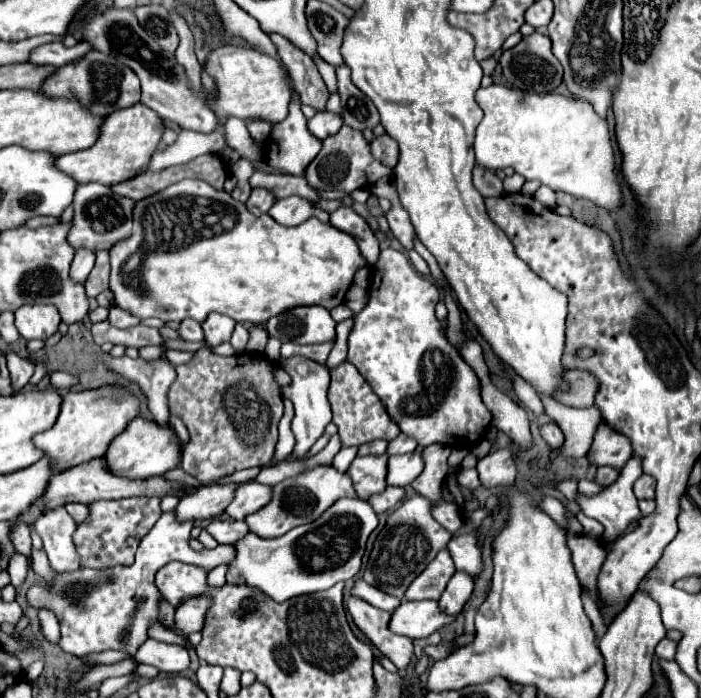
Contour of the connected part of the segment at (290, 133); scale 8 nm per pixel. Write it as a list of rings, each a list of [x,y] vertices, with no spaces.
[[[299,95],[291,101],[289,115],[283,123],[273,125],[273,131],[265,143],[267,163],[273,169],[285,169],[291,175],[305,175],[309,163],[321,151],[321,141],[307,131],[307,119],[301,113]]]

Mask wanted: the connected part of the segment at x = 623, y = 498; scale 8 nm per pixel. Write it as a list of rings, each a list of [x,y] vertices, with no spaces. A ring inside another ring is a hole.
[[[631,457],[631,459],[627,461],[623,473],[619,475],[619,479],[617,479],[611,487],[603,489],[603,491],[597,493],[597,495],[589,495],[589,497],[577,493],[577,503],[579,503],[581,511],[583,511],[587,517],[597,519],[597,521],[605,527],[603,539],[605,539],[607,543],[611,543],[611,541],[615,541],[619,535],[623,535],[625,529],[629,527],[629,523],[641,519],[641,511],[639,511],[639,507],[637,507],[637,497],[635,497],[635,493],[633,493],[633,483],[635,483],[641,475],[643,475],[643,469],[641,469],[639,459]]]

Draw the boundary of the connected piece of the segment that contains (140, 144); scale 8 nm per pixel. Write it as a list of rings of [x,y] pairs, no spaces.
[[[135,103],[127,109],[111,113],[105,119],[101,137],[93,147],[89,147],[85,151],[61,155],[57,159],[57,163],[59,163],[59,169],[73,175],[77,179],[77,183],[97,181],[103,185],[115,185],[115,183],[133,179],[147,171],[147,163],[149,163],[153,151],[159,147],[163,131],[165,131],[165,125],[163,125],[161,117],[155,111],[151,111],[147,105]]]

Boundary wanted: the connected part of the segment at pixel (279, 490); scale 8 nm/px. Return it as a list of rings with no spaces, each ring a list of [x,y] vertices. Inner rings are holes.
[[[315,467],[295,479],[277,483],[273,487],[273,499],[263,509],[247,515],[243,521],[247,523],[249,531],[257,533],[259,537],[281,537],[297,525],[311,523],[341,497],[355,497],[347,473],[339,473],[335,467]]]

